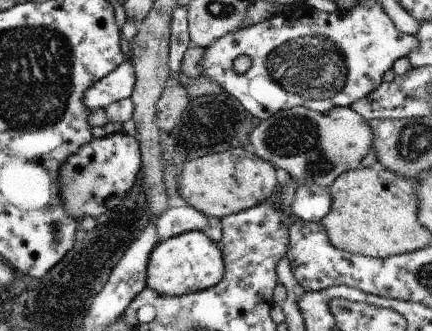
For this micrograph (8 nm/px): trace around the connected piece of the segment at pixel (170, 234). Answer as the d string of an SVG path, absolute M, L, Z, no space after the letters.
M192 206L170 208L154 219L160 240L167 240L189 231L206 231L213 224L212 219Z

